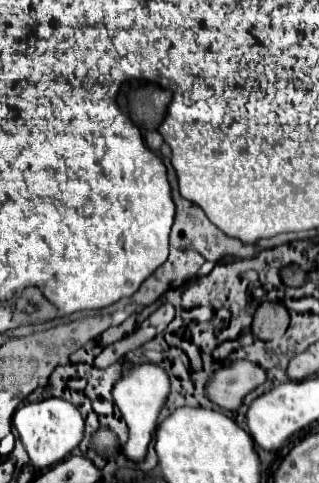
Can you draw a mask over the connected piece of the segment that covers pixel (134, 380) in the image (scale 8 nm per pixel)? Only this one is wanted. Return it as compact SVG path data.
M146 362L146 364L128 366L122 370L120 378L116 380L116 384L112 388L112 398L114 398L114 404L118 406L118 410L122 412L122 416L128 420L128 428L130 428L128 442L122 444L122 454L126 458L138 462L146 456L146 448L152 440L160 410L164 408L168 396L170 396L170 376L164 368Z

